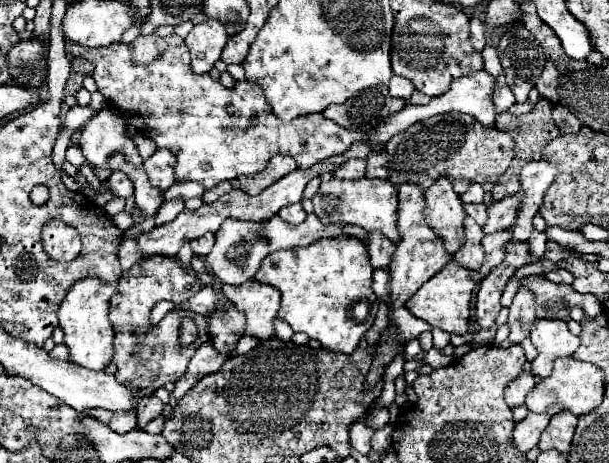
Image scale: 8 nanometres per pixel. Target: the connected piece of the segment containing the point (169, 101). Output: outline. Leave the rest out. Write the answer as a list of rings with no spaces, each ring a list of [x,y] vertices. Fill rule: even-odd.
[[[139,35],[129,45],[113,43],[99,49],[65,41],[65,49],[75,57],[85,57],[93,63],[93,79],[99,93],[103,93],[127,121],[131,121],[139,131],[145,131],[157,147],[165,147],[175,153],[175,175],[179,181],[199,181],[207,189],[239,175],[261,173],[273,155],[289,155],[297,161],[299,169],[307,169],[319,161],[347,153],[351,145],[359,141],[385,145],[393,135],[433,115],[449,111],[469,113],[481,125],[495,125],[497,115],[491,103],[493,77],[487,71],[475,71],[455,79],[445,95],[433,97],[427,105],[405,105],[401,111],[391,113],[389,119],[369,131],[351,131],[323,117],[323,113],[309,113],[293,119],[291,123],[283,123],[269,113],[269,105],[263,97],[259,97],[261,87],[257,87],[257,83],[235,81],[235,89],[225,89],[207,73],[191,73],[189,51],[177,35]]]

